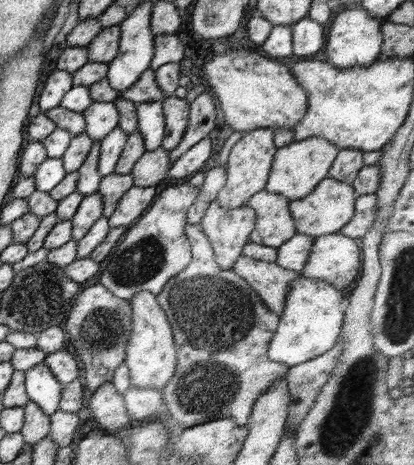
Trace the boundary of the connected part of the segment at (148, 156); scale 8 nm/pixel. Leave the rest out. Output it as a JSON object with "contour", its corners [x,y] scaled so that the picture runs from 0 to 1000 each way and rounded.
{"contour":[[[386,316],[367,327],[353,325],[319,359],[316,376],[329,400],[374,402],[408,374],[411,327]]]}

